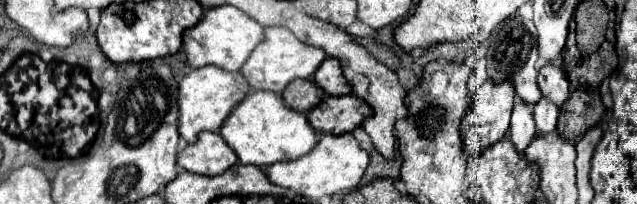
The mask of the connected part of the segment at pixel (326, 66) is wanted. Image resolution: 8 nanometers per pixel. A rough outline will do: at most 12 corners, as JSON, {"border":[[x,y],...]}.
{"border":[[328,57],[314,81],[328,95],[352,93],[338,59]]}

